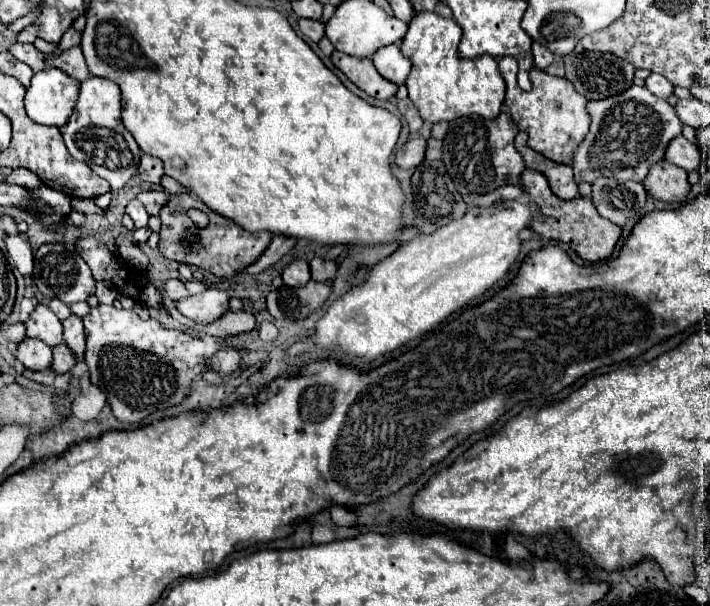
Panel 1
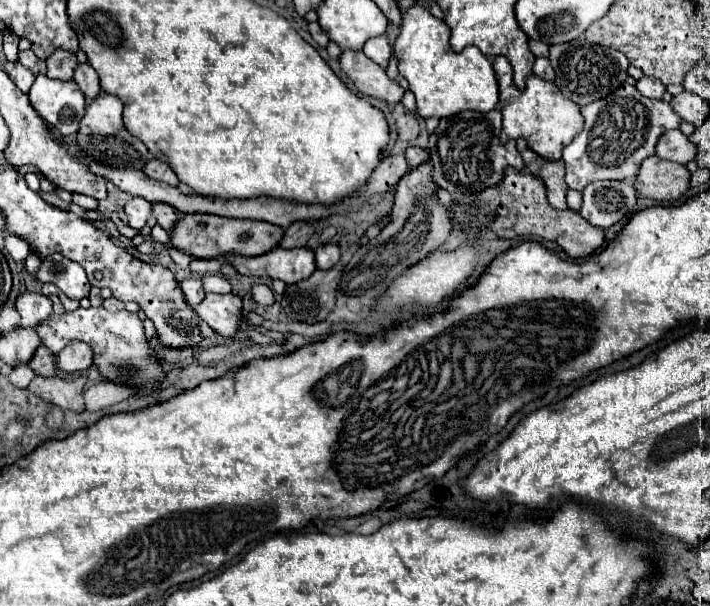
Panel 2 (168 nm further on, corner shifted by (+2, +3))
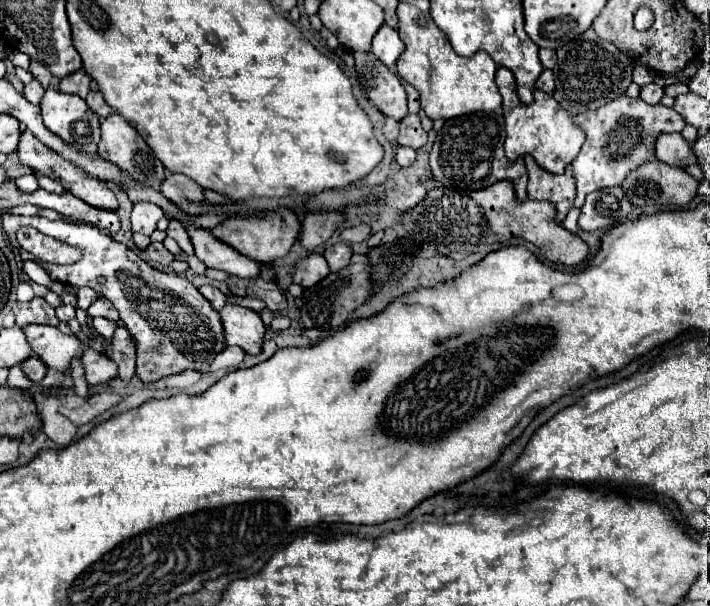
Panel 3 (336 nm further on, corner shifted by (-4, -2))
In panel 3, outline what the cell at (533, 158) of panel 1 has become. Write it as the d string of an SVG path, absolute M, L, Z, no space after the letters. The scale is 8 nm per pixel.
M524 156L526 170L528 170L528 196L534 200L550 200L556 204L558 216L556 220L562 224L568 210L574 204L576 186L572 184L572 172L566 170L564 174L550 174L536 164L532 156Z

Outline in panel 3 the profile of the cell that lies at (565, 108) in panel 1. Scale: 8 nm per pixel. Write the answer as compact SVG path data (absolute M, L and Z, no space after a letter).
M498 68L496 72L496 84L500 88L500 94L504 98L502 110L504 110L504 120L506 120L506 142L504 150L508 160L516 160L518 156L530 154L544 170L552 174L562 174L564 168L576 158L580 152L586 134L582 128L574 122L574 116L566 112L550 94L544 94L542 90L534 90L534 102L532 104L522 104L516 94L516 80L514 74L508 68Z

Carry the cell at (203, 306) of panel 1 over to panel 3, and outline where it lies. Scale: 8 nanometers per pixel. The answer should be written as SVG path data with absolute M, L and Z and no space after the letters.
M228 302L218 314L228 346L240 346L248 354L260 354L266 328L254 310Z

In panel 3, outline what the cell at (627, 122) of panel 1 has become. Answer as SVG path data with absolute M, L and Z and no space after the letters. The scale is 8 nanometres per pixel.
M626 94L618 96L596 112L584 112L576 116L576 122L584 128L586 142L572 162L578 190L574 206L582 206L588 192L608 186L620 186L630 172L646 162L656 160L654 144L662 132L680 132L686 126L684 118L674 108L666 108L664 104L650 106L642 98L630 98Z

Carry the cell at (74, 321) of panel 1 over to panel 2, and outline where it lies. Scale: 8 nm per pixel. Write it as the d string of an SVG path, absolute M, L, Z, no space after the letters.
M72 341L60 355L58 355L58 369L64 373L78 373L86 371L92 365L92 351L90 345Z

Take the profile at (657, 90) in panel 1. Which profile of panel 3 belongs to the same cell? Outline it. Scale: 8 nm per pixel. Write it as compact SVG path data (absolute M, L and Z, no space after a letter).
M656 82L646 84L646 86L640 90L640 98L642 98L644 102L648 102L648 104L660 104L662 96L664 96L664 88L658 86Z

